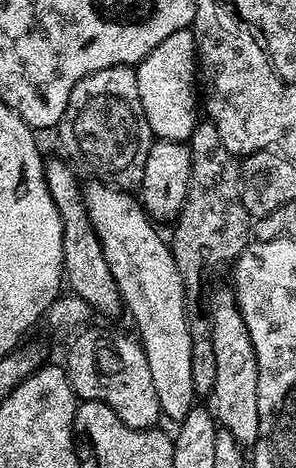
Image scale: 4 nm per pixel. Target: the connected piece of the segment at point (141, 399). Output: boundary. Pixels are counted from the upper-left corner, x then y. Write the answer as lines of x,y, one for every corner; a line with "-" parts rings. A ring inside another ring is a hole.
91,327
81,330
68,347
66,370
77,400
98,401
114,409
130,429
146,431
155,428
159,424
156,422
162,419
158,392
150,378
150,365
146,365
146,353
139,338
132,333
111,331
108,327

